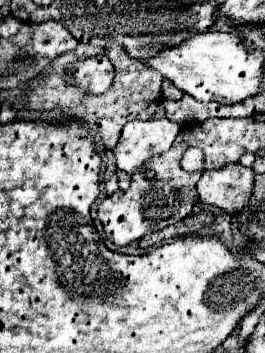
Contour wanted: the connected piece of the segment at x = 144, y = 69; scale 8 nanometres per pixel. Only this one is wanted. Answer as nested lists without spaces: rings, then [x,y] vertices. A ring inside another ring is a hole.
[[[113,43],[107,49],[79,45],[75,51],[57,57],[53,61],[51,69],[53,71],[49,75],[43,75],[45,79],[41,83],[29,85],[31,91],[27,93],[27,107],[37,109],[37,111],[53,111],[55,109],[55,111],[61,111],[67,117],[71,115],[71,119],[81,121],[95,135],[99,135],[107,149],[115,149],[119,135],[121,135],[121,129],[127,121],[151,119],[155,115],[159,101],[161,101],[161,81],[163,81],[163,77],[155,69],[149,69],[147,65],[143,65],[141,61],[131,59],[127,55],[125,47],[119,45],[119,43]],[[85,55],[111,55],[111,59],[117,59],[117,61],[113,61],[115,63],[113,85],[101,95],[89,95],[89,93],[79,93],[79,91],[75,95],[71,95],[71,91],[69,91],[71,87],[69,87],[67,67],[73,65],[75,61],[79,61],[79,59],[85,59]]]

